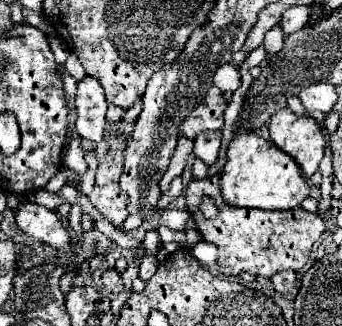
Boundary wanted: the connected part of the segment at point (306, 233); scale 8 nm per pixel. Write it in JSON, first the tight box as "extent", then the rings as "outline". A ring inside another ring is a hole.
{"extent":[186,176,325,278],"outline":[[[218,176],[192,180],[186,188],[188,210],[194,214],[196,230],[200,232],[204,242],[210,242],[218,248],[218,270],[226,276],[238,276],[240,272],[250,272],[254,276],[270,278],[282,270],[298,272],[310,258],[312,244],[325,231],[322,218],[314,212],[306,212],[302,208],[294,210],[234,210],[234,206],[226,206],[222,196],[218,194]],[[210,196],[214,206],[218,208],[218,216],[208,220],[200,212],[202,198]]]}

